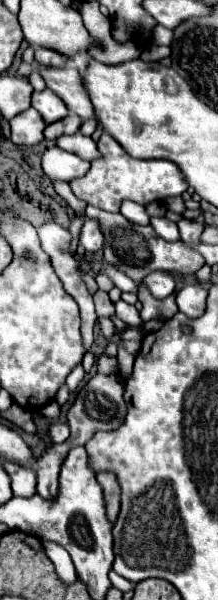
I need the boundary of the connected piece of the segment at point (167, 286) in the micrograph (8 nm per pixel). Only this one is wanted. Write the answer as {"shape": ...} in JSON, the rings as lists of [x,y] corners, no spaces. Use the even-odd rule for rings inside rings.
{"shape":[[[151,273],[149,277],[145,277],[145,283],[157,299],[165,299],[175,291],[175,279],[171,273]]]}

